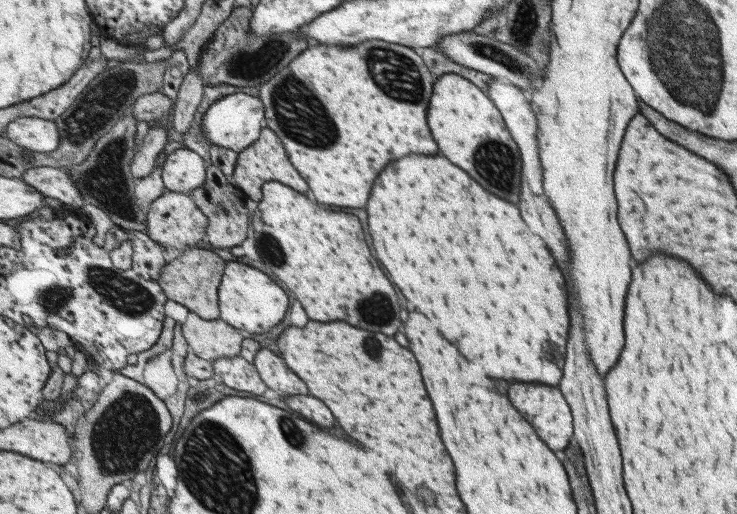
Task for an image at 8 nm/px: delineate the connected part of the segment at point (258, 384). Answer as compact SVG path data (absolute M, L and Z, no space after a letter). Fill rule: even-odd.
M240 356L217 359L214 361L214 368L217 378L235 390L261 396L269 388L257 366Z

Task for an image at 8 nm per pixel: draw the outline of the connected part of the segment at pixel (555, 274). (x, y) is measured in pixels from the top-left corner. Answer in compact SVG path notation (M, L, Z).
M411 154L383 168L365 212L367 234L379 264L387 268L387 276L395 280L395 288L403 292L405 300L431 324L439 324L439 332L447 340L455 340L459 348L473 344L469 348L473 348L475 360L491 378L558 386L569 329L563 276L543 240L527 230L513 204L485 192L443 156Z

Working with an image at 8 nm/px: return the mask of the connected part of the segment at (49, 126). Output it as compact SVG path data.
M24 116L11 123L7 136L30 151L50 153L60 147L62 132L57 121Z

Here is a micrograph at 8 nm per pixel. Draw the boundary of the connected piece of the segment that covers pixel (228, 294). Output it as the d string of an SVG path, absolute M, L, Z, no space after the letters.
M238 261L227 263L219 289L221 319L240 329L255 334L269 332L271 328L281 328L281 323L289 311L289 296L281 286L277 286L265 272Z

